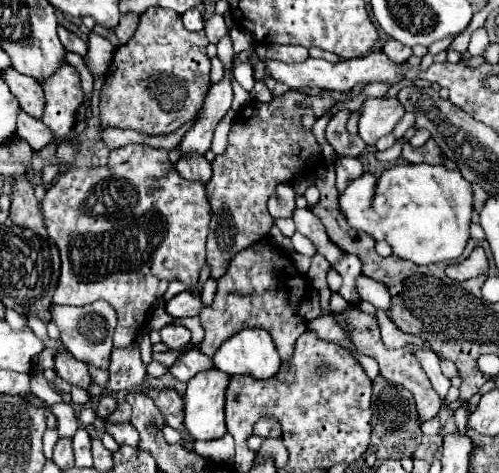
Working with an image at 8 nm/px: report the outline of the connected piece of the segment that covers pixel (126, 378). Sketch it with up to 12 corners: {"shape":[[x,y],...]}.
{"shape":[[137,346],[117,350],[111,358],[107,388],[93,384],[91,398],[103,392],[135,388],[145,378]]}

